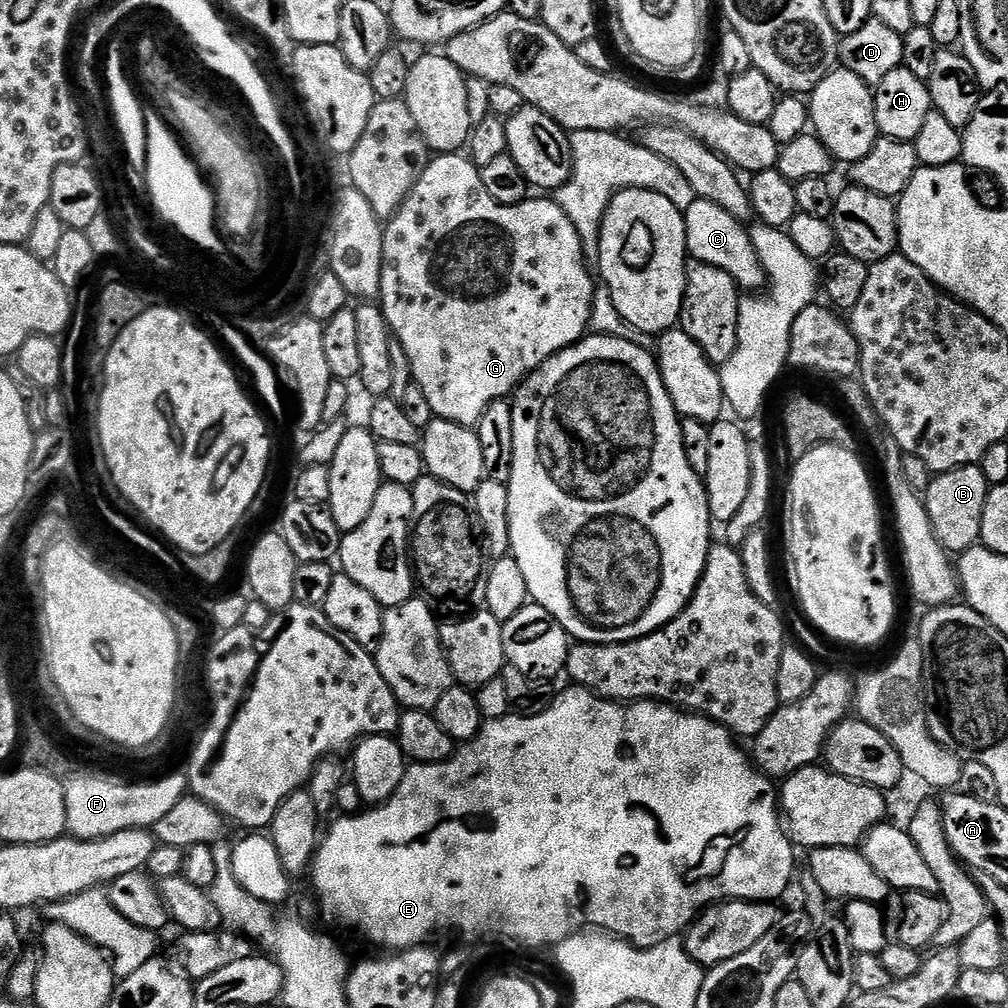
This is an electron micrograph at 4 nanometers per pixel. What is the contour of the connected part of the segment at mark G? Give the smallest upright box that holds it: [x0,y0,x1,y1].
[378,154,598,426]

